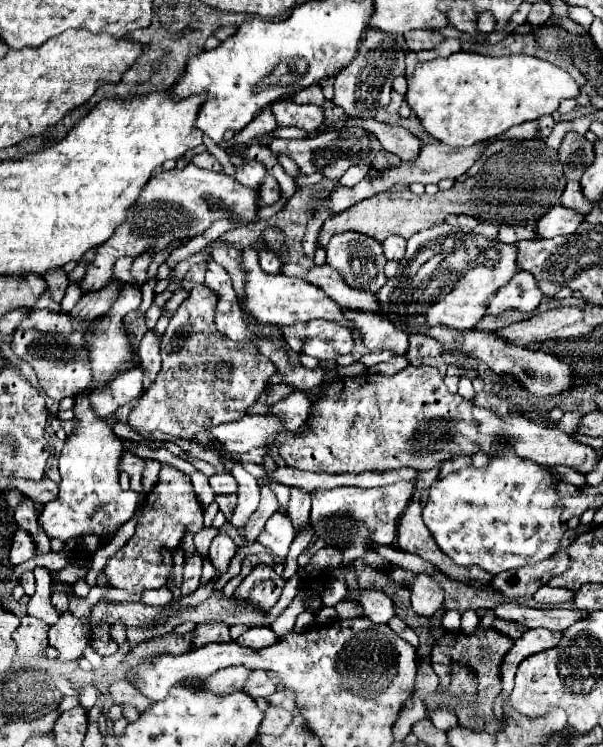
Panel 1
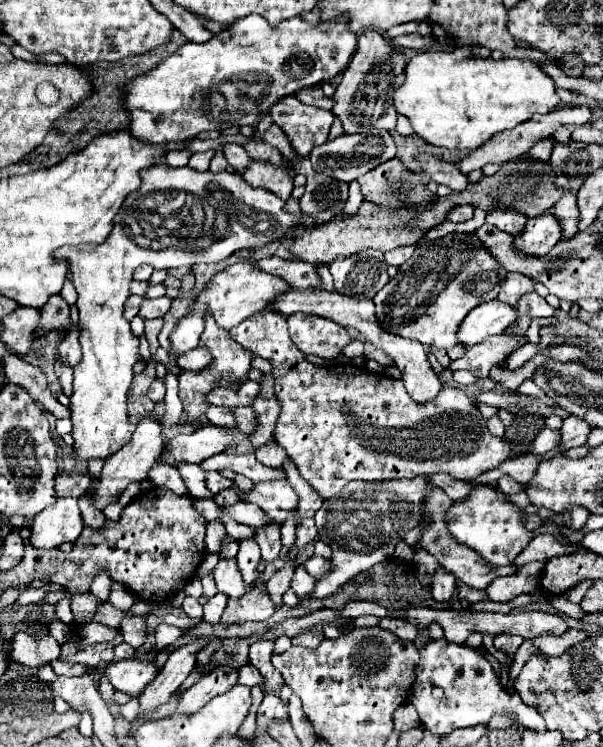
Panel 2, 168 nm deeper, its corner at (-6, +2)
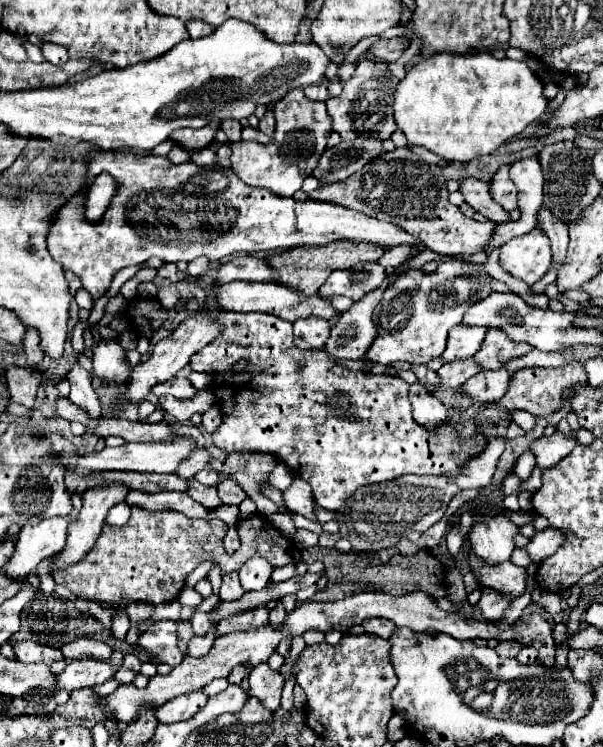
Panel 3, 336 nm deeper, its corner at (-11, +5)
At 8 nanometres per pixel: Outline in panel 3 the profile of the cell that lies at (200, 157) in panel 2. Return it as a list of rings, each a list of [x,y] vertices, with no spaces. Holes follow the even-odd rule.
[[[205,148],[205,150],[195,150],[195,152],[191,154],[191,160],[193,160],[195,164],[199,164],[199,166],[213,166],[213,164],[217,162],[217,156],[215,156],[213,150]]]

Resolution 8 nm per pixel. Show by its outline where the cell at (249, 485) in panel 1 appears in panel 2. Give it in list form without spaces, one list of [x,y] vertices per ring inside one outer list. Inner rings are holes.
[[[252,537],[250,539],[240,539],[240,551],[236,555],[236,561],[238,561],[238,569],[244,577],[246,591],[254,589],[254,581],[258,577],[256,567],[260,563],[260,547]]]

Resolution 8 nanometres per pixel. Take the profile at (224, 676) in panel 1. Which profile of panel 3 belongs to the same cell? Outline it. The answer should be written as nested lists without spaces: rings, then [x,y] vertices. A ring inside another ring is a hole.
[[[203,688],[193,690],[191,694],[177,696],[171,702],[159,706],[157,720],[159,722],[181,722],[181,720],[193,718],[193,714],[197,714],[207,704],[207,700],[209,696],[203,692]]]

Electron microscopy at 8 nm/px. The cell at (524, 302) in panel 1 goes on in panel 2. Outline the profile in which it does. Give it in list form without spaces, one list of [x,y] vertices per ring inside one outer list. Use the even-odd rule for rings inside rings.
[[[496,299],[482,303],[478,305],[478,309],[472,309],[466,321],[462,321],[462,325],[458,327],[458,343],[464,347],[478,345],[486,337],[502,333],[510,323],[514,323],[514,319],[514,307]]]

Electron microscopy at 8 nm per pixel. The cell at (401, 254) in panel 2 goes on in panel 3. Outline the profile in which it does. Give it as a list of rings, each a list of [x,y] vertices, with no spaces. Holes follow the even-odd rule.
[[[395,246],[395,248],[389,248],[389,250],[379,258],[379,262],[383,262],[385,268],[389,268],[389,266],[397,268],[397,266],[403,264],[409,256],[411,256],[411,248],[409,248],[409,246]]]

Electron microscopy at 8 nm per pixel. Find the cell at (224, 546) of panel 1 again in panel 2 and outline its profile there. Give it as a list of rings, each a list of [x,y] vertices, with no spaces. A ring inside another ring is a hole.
[[[220,559],[220,563],[212,571],[216,587],[220,593],[224,593],[230,599],[238,599],[244,595],[244,583],[242,575],[238,571],[236,559]]]

